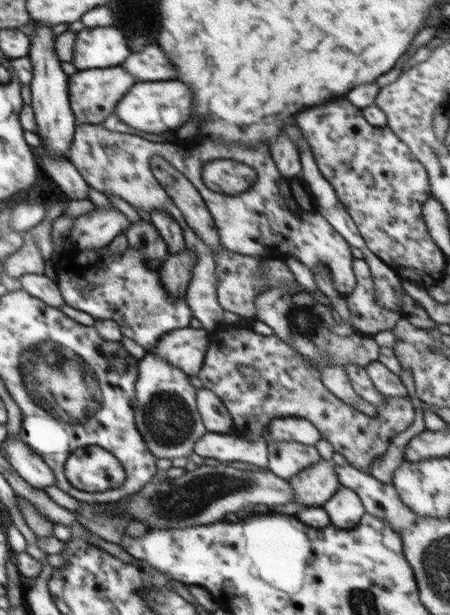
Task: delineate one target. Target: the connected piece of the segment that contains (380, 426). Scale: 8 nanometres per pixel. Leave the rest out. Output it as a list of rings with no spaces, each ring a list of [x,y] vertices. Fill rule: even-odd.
[[[223,326],[212,331],[209,337],[203,368],[199,370],[198,378],[203,385],[202,388],[212,390],[223,401],[233,419],[236,435],[247,440],[257,440],[263,436],[265,428],[273,419],[304,418],[309,420],[315,428],[318,428],[322,438],[328,440],[333,445],[334,452],[342,454],[348,464],[365,474],[371,475],[371,465],[374,459],[385,455],[391,440],[400,432],[407,430],[411,426],[413,418],[415,418],[413,403],[411,403],[411,400],[401,397],[386,396],[387,401],[378,408],[376,417],[368,417],[352,408],[351,405],[343,402],[325,388],[325,385],[321,383],[320,368],[314,368],[309,360],[307,362],[303,359],[299,352],[281,341],[275,334],[263,336],[255,333],[251,326],[240,329]],[[241,366],[251,367],[259,371],[260,378],[256,384],[249,383],[242,377],[242,374],[239,373],[239,367]]]

